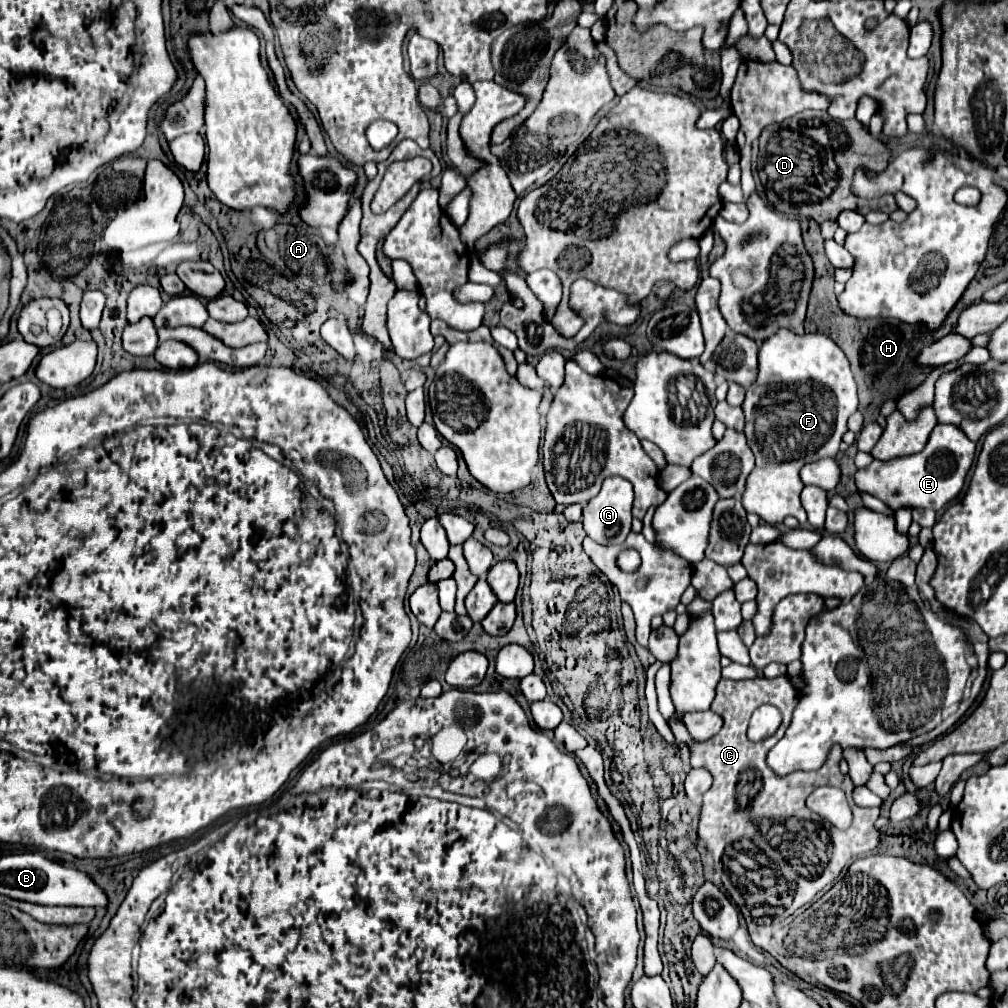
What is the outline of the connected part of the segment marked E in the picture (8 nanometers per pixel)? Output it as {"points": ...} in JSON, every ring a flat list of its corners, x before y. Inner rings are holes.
{"points":[[936,425,922,453,900,457,888,463,872,461,868,467,856,471,856,487,860,493,868,493,884,501,894,511,900,507,922,507,940,511,960,495,966,475,974,463,974,453,976,445,958,427]]}

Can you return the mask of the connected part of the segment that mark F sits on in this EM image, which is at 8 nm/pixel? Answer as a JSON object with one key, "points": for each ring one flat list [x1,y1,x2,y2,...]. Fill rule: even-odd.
{"points":[[780,329,776,335,764,341,758,353,760,361,760,379,748,387,744,399,744,415,746,427,744,433,748,437,748,445,756,455,756,467,752,469,746,491,742,495,742,505,748,513,760,515,766,523,778,525,784,517,792,515,806,525,806,511,800,505,800,493,804,483,800,481,802,465,810,461,818,461,822,457,836,457,838,447,842,443,844,433,848,431,848,417,858,409,858,395,856,395,856,381,850,371,850,363,842,349,822,333,806,333,796,335,788,329],[776,395,794,395,792,401,780,401]]}

